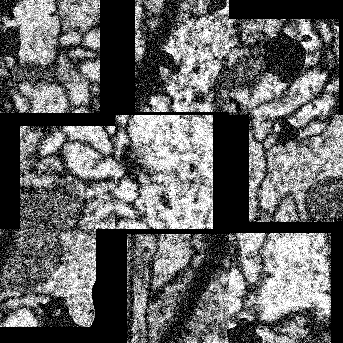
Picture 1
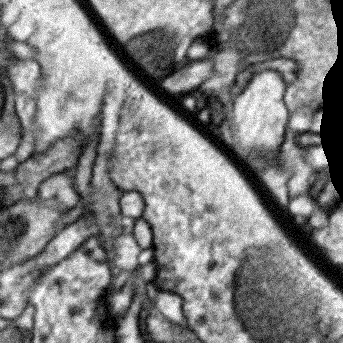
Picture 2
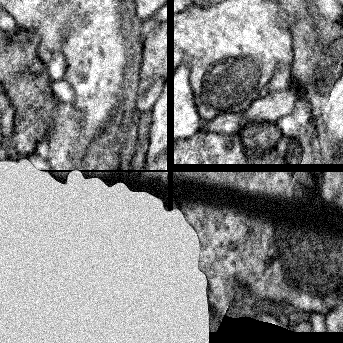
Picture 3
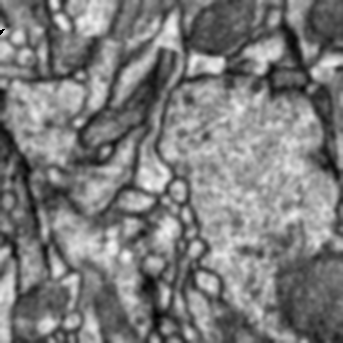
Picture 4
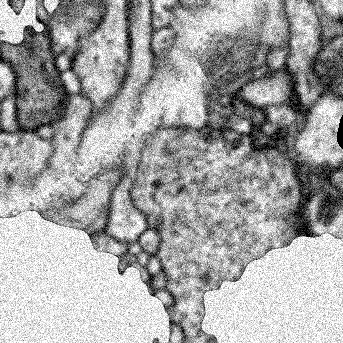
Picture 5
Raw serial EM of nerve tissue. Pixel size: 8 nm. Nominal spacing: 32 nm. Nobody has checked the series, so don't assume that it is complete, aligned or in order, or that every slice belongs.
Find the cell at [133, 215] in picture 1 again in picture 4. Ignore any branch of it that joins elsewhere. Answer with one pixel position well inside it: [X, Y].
[64, 25]

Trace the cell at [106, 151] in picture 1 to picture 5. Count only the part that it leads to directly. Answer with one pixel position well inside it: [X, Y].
[338, 223]

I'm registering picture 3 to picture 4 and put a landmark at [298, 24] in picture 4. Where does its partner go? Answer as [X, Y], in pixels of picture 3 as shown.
[308, 78]

